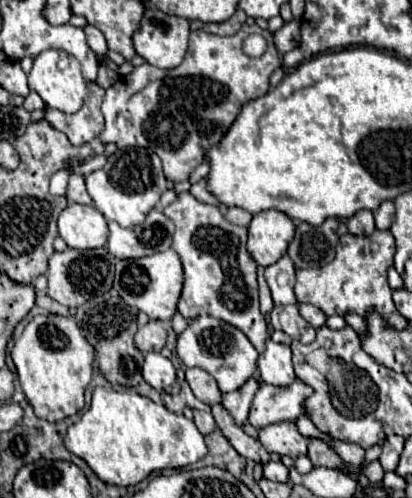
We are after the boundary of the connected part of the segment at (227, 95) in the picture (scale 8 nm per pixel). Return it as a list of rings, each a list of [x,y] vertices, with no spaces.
[[[196,30],[190,34],[188,54],[180,66],[160,70],[144,62],[128,76],[118,78],[106,90],[102,102],[106,118],[106,128],[98,136],[102,144],[150,148],[160,156],[168,180],[188,180],[194,168],[206,160],[208,150],[224,138],[240,108],[270,88],[268,78],[280,66],[280,54],[272,42],[272,34],[268,30],[260,30],[260,34],[268,42],[260,58],[250,58],[242,52],[246,30],[234,36],[214,36]]]

